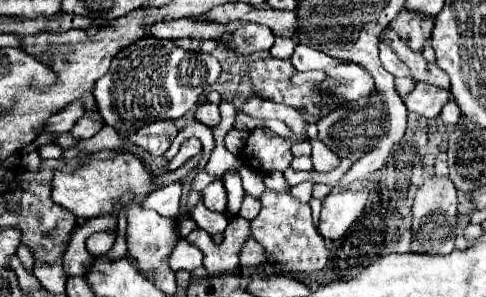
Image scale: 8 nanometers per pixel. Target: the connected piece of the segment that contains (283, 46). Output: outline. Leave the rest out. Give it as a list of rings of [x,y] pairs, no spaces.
[[[277,37],[277,39],[275,39],[275,45],[271,47],[269,53],[271,53],[273,57],[277,57],[277,59],[289,59],[295,47],[297,47],[297,39],[295,39],[295,37],[293,37],[293,39]]]

